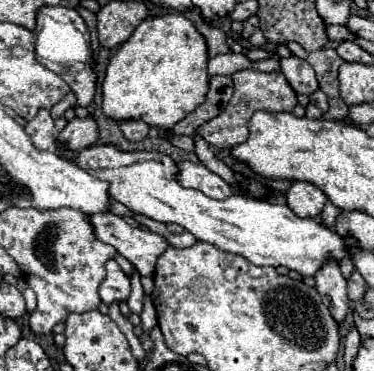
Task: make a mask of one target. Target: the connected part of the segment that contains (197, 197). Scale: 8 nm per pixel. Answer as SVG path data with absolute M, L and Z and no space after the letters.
M58 142L58 152L64 160L88 170L94 178L106 180L110 184L110 198L128 206L134 214L142 214L164 224L174 222L194 234L196 240L210 242L230 254L240 254L256 266L286 266L302 276L314 276L328 258L340 260L348 256L342 236L328 230L314 218L298 218L288 206L270 204L244 194L232 194L226 200L212 200L200 190L180 186L176 178L178 166L162 152L122 152L112 144L94 144L74 152L66 142Z

